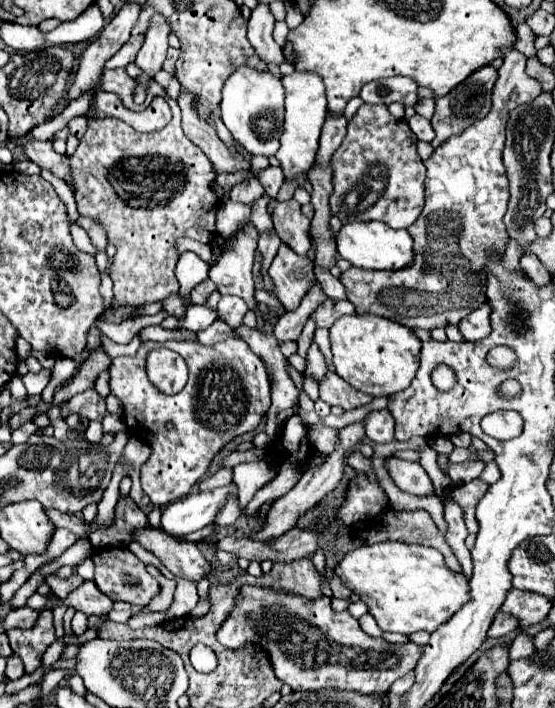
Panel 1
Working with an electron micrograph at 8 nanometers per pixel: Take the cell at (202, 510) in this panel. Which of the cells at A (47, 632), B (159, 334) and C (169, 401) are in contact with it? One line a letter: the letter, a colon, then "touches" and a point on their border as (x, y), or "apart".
A: apart
B: apart
C: touches (177, 500)

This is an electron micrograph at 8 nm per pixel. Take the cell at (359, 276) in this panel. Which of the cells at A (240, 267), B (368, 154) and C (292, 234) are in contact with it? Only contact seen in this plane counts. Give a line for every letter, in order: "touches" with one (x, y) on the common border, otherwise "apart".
A: apart
B: touches (424, 193)
C: apart

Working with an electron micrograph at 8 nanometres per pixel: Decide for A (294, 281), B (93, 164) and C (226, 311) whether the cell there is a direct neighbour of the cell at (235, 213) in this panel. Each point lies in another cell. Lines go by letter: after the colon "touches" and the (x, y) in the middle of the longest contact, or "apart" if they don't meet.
A: apart
B: touches (215, 219)
C: apart

